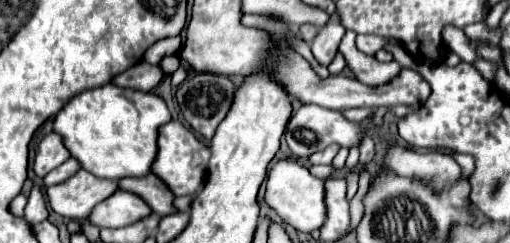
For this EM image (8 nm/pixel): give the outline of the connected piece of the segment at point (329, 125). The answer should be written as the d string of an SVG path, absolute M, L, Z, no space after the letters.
M302 104L290 118L288 128L284 132L284 138L292 150L292 154L296 158L308 158L312 152L318 152L322 148L328 146L328 142L336 142L340 146L358 146L360 138L364 136L364 128L356 122L346 120L340 112L336 110L326 110L322 106L314 106L314 104Z

